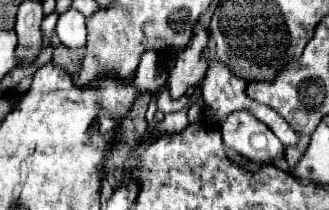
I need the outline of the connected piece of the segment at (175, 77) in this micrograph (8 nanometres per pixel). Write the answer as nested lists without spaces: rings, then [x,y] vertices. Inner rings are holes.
[[[196,30],[190,44],[178,52],[176,66],[168,74],[168,90],[172,98],[180,98],[188,88],[194,88],[202,82],[202,74],[206,72],[206,60],[202,58],[202,50],[208,44],[208,32]]]

